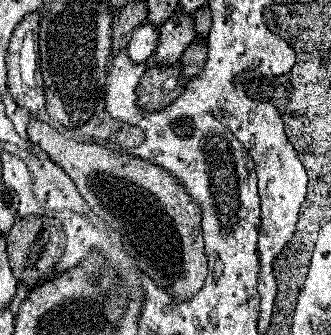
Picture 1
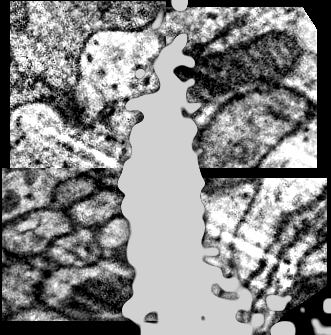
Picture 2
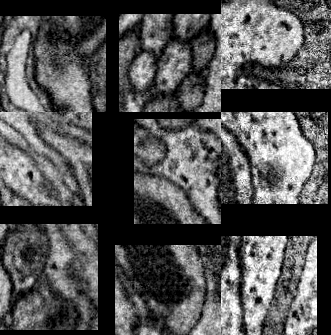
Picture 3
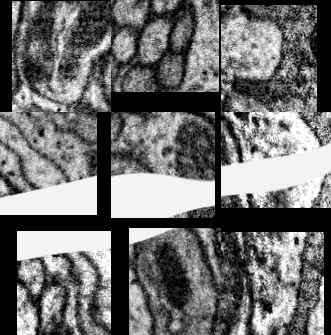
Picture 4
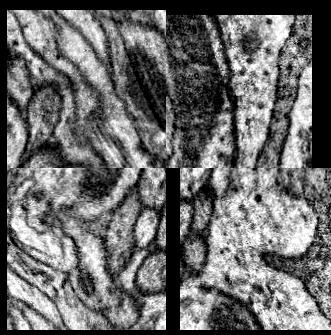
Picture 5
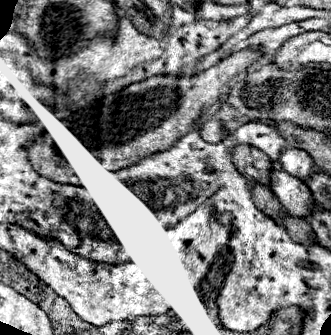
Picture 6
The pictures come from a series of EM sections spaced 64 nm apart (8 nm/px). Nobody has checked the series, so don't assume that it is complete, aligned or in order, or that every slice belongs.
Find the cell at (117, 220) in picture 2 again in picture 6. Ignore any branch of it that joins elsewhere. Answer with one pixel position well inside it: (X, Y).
(297, 162)

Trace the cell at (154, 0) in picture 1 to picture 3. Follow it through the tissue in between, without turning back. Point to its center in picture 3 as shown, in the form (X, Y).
(156, 30)

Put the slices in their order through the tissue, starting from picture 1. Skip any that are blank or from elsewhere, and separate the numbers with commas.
1, 6, 3, 5, 4, 2

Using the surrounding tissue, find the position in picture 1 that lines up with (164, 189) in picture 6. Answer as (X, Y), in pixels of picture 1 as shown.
(217, 174)

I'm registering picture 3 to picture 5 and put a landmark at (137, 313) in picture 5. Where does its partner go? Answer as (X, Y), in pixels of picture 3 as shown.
(159, 157)

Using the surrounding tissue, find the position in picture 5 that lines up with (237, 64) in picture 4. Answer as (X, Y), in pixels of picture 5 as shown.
(270, 243)

